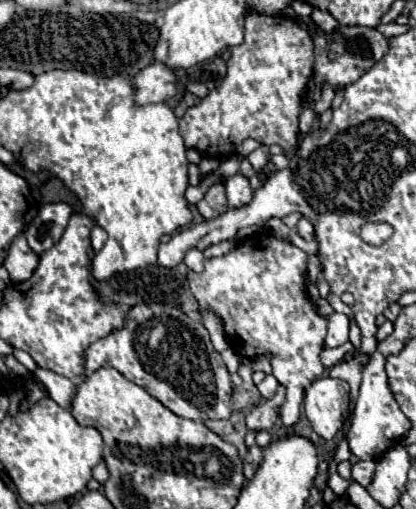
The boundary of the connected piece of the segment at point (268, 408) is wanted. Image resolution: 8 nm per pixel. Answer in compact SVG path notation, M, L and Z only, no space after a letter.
M279 384L275 396L271 400L261 400L259 404L255 404L249 414L247 414L247 428L251 430L263 430L263 428L271 428L277 418L279 418L279 410L283 406L285 400L285 388L283 384Z

